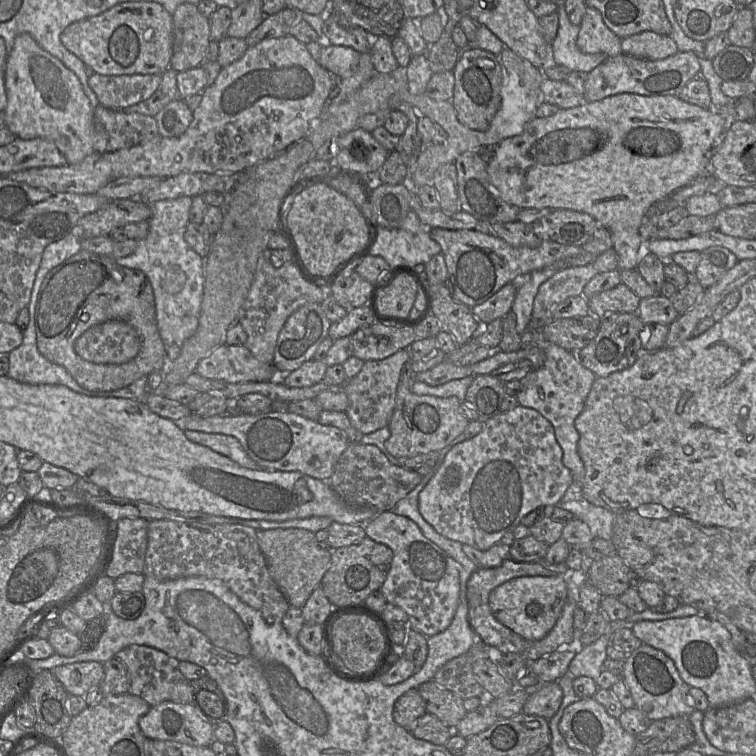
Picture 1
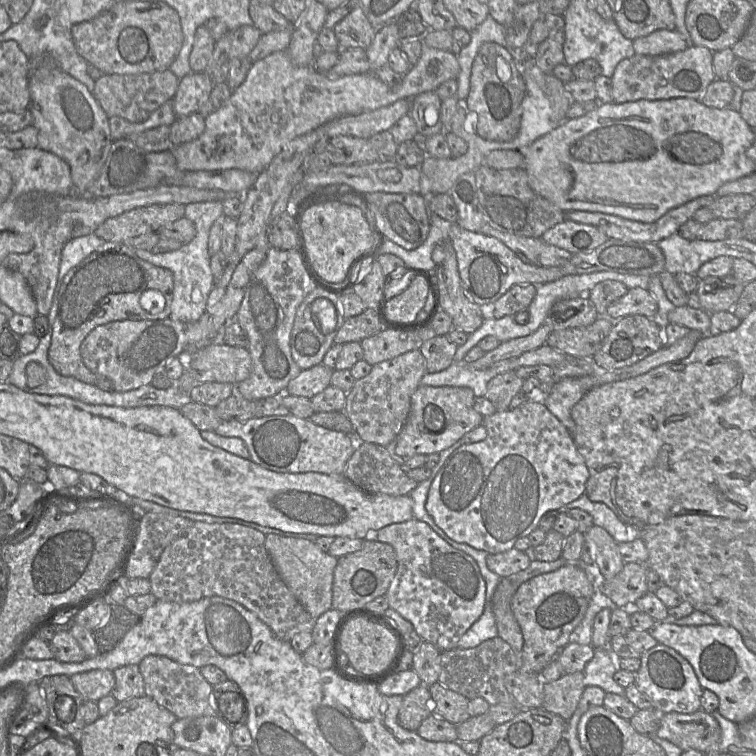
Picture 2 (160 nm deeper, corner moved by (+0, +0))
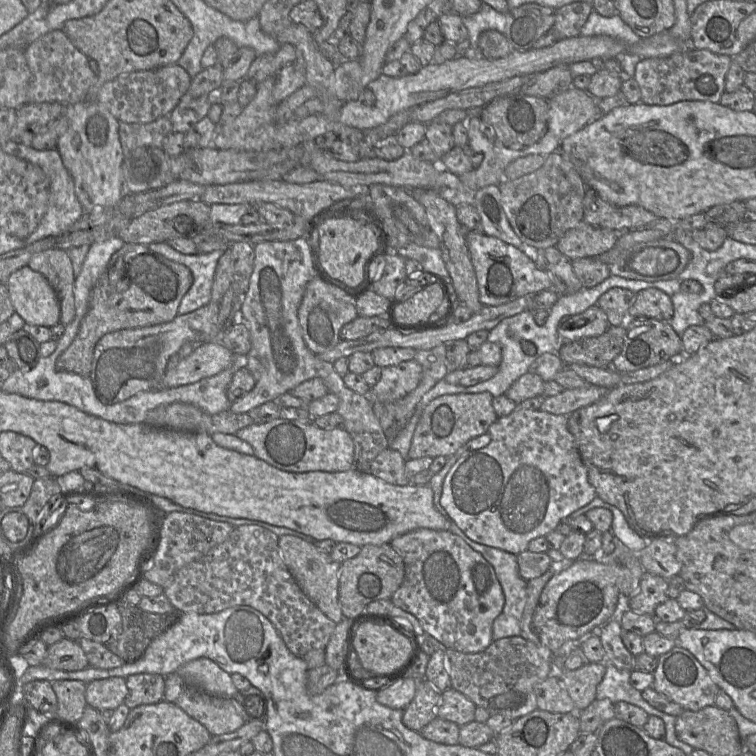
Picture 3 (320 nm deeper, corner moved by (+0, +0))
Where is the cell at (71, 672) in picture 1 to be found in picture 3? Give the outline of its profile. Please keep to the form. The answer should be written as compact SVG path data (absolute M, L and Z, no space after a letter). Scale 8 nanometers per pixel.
M109 677L86 684L87 705L97 710L115 710L128 695L125 678Z

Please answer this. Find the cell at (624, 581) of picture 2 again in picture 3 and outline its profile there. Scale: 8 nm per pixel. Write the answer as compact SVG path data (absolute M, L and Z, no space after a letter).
M645 571L637 593L629 597L629 607L637 613L653 616L656 607L668 598L667 580Z

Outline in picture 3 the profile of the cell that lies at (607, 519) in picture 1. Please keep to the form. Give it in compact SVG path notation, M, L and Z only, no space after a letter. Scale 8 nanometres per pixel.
M596 496L590 503L574 511L569 518L575 519L576 517L585 514L587 511L595 508L602 507L610 510L613 514L613 521L611 526L612 534L621 540L631 551L641 551L648 543L647 540L640 537L628 524L623 513L615 506L603 501Z

